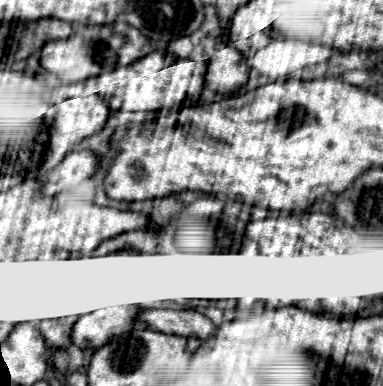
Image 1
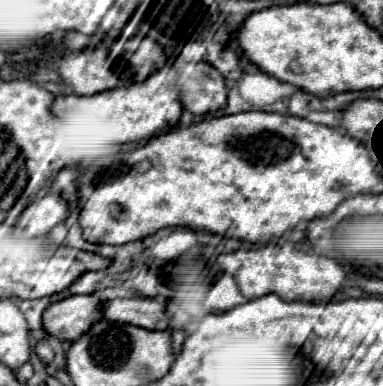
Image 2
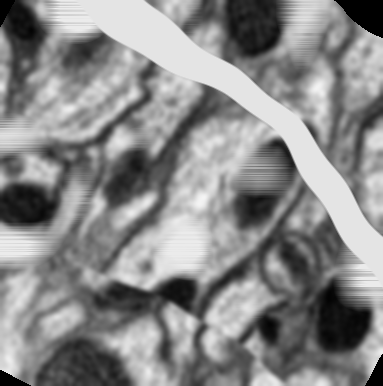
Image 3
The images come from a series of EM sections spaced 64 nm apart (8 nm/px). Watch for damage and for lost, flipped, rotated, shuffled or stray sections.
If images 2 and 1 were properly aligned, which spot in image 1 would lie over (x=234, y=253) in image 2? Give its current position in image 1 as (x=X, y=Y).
(x=252, y=224)

